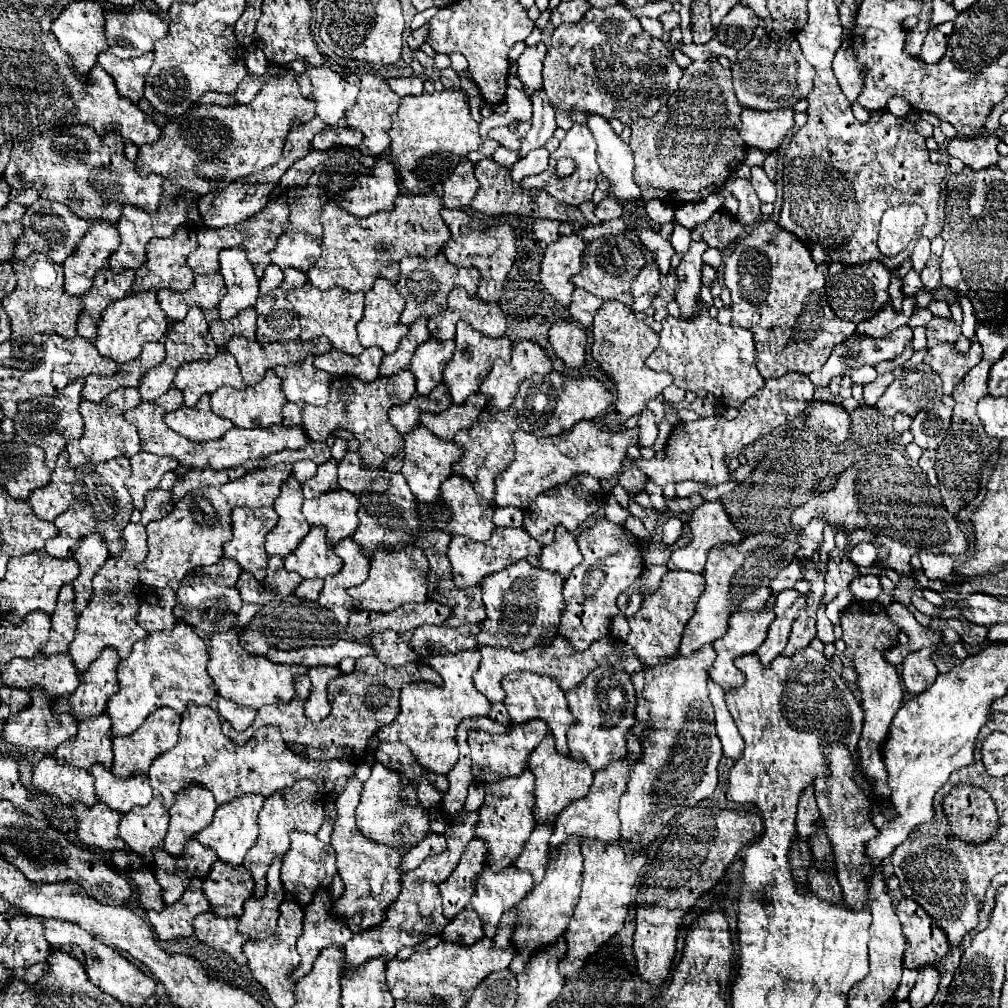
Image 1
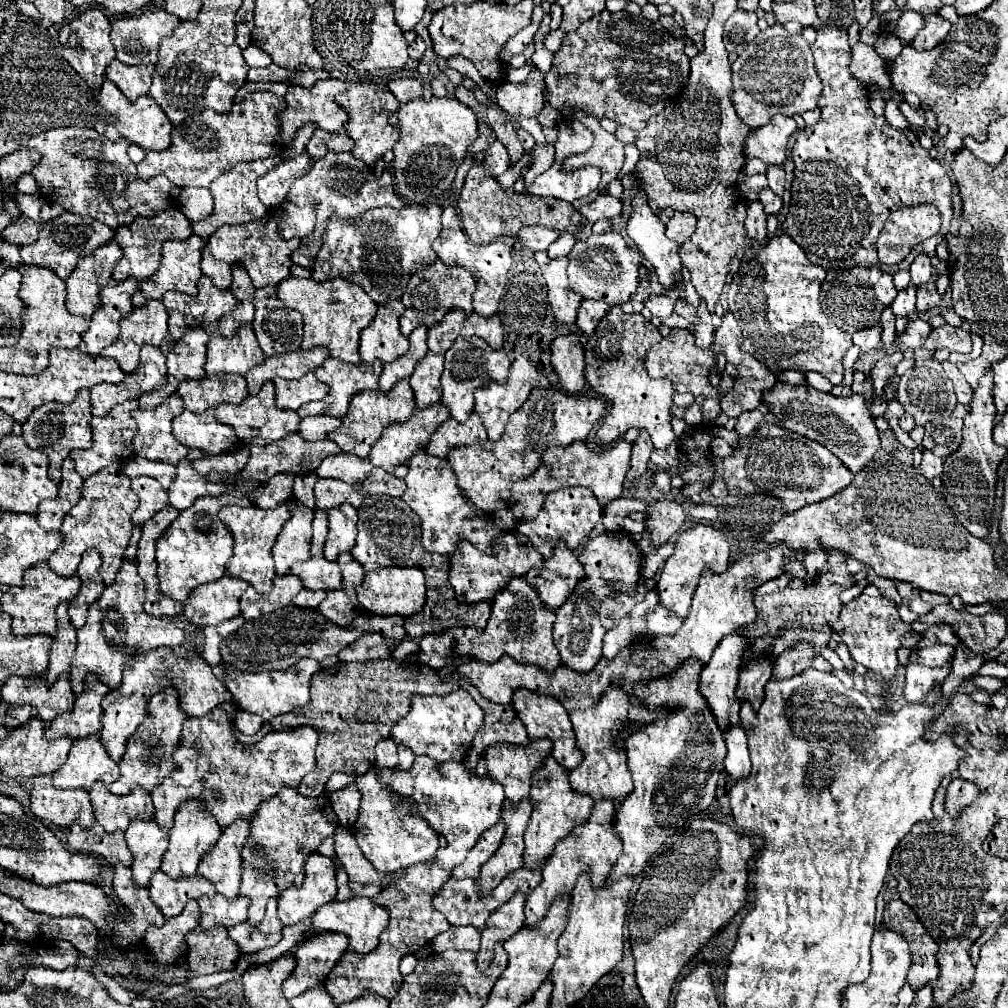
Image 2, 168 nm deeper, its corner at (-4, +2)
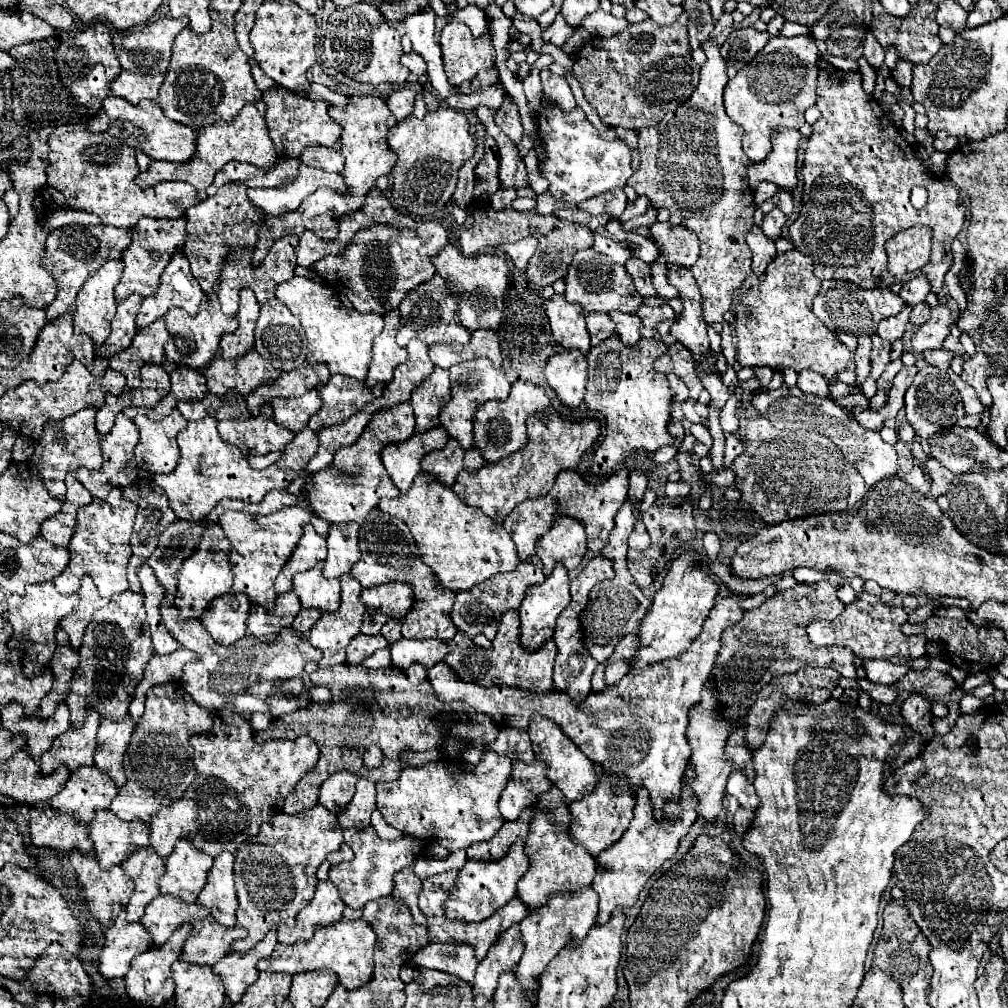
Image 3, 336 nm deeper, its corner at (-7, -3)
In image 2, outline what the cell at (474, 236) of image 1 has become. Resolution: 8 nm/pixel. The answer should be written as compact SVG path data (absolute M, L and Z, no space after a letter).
M445 206L443 208L443 230L435 238L433 250L445 266L461 266L473 274L473 278L475 278L473 312L483 316L483 318L497 314L501 296L503 296L505 286L507 286L507 272L511 268L511 262L513 262L509 246L503 240L495 240L495 242L483 244L483 246L469 242L467 234L461 230L461 220L459 220L457 210L453 206Z

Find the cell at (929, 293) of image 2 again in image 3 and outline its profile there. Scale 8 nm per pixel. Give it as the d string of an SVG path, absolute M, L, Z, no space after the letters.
M918 303L918 305L914 305L914 309L912 309L912 313L910 313L910 321L914 323L914 325L922 325L922 323L926 323L930 319L930 305L928 303Z

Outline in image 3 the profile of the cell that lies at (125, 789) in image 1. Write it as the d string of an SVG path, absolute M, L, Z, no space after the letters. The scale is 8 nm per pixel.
M104 809L96 811L88 831L98 863L104 869L122 863L138 847L150 845L150 825L146 821L122 821Z

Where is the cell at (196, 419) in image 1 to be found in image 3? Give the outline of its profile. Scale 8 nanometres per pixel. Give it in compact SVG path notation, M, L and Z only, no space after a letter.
M212 417L188 421L188 427L178 435L178 447L182 457L176 465L176 471L162 477L154 475L154 483L166 491L170 507L176 513L176 517L186 521L200 523L222 499L260 503L260 499L264 499L268 491L286 489L292 479L304 475L304 471L280 471L276 465L270 465L268 471L254 471L248 465L244 453L220 437L216 429L216 419Z

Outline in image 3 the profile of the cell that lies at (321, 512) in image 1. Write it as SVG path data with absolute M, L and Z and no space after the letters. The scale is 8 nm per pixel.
M336 523L330 527L328 535L328 557L322 567L324 577L340 577L352 569L360 559L358 549L358 525L356 523Z

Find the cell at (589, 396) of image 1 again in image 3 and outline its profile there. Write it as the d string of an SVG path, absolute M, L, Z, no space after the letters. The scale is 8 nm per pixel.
M552 407L532 413L526 419L526 427L530 441L520 451L500 459L498 463L484 463L476 471L464 469L460 471L454 483L454 491L456 495L460 495L462 501L466 501L472 507L478 507L484 515L488 515L496 523L502 523L504 517L518 503L522 503L522 499L544 497L552 489L556 475L562 469L574 469L582 453L600 435L600 423L596 419L574 423L560 415L558 411L554 411Z

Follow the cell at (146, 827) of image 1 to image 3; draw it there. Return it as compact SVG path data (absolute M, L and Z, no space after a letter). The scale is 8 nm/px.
M140 847L122 861L126 875L132 877L136 889L128 901L128 921L140 921L146 905L160 893L158 881L164 875L164 859L152 847Z

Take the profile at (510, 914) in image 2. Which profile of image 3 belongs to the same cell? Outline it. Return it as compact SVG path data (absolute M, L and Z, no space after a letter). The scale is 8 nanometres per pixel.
M514 923L506 931L502 931L496 943L490 947L488 955L478 963L474 977L474 1003L482 1007L496 991L496 983L502 971L512 969L524 951L524 941L520 939L520 927Z

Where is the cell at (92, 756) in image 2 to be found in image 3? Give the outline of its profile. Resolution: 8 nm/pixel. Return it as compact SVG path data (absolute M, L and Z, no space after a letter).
M96 765L78 767L70 773L66 787L52 801L48 801L48 805L56 811L76 815L82 823L90 823L92 813L98 809L108 809L116 793L118 789L114 781Z

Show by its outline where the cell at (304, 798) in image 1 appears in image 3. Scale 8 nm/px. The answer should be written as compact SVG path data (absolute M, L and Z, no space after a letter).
M320 803L304 813L276 813L270 821L260 825L258 835L254 835L252 839L240 843L238 851L236 851L236 863L234 863L234 881L236 881L236 895L238 895L238 911L236 911L236 919L238 925L246 927L248 935L240 941L234 943L232 949L234 951L248 951L252 949L258 941L264 939L264 935L272 929L278 927L280 923L292 925L296 913L308 905L308 901L314 895L316 889L316 869L318 865L326 859L328 853L338 851L342 845L342 827L338 821L338 815L332 811L326 811Z

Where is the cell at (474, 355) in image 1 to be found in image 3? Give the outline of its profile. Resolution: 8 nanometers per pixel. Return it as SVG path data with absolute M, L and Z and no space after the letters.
M478 357L472 361L462 361L450 369L450 383L452 383L452 399L446 403L446 407L440 411L440 425L448 431L450 437L458 439L464 449L472 447L474 435L472 435L472 419L480 403L498 399L504 401L510 393L510 383L504 373L504 369L496 369L488 357Z

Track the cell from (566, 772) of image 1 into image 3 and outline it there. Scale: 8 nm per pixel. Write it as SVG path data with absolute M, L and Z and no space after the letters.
M552 787L548 789L548 793L538 795L530 809L536 811L530 821L530 833L524 847L526 857L530 859L530 869L522 875L518 883L518 895L520 899L524 899L524 903L528 903L530 909L534 909L544 905L544 901L552 893L576 891L578 887L590 885L596 875L596 859L588 855L588 851L570 835L572 815L560 789Z

